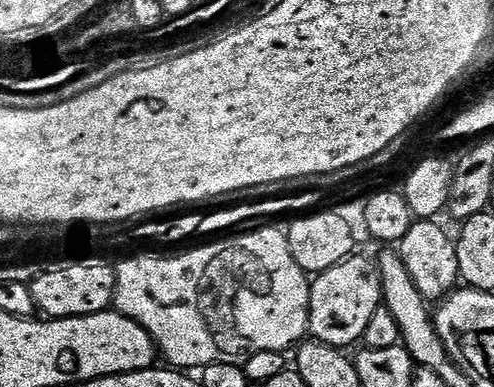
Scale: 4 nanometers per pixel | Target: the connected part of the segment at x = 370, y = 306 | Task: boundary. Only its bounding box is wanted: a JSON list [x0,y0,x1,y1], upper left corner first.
[308,255,383,350]

